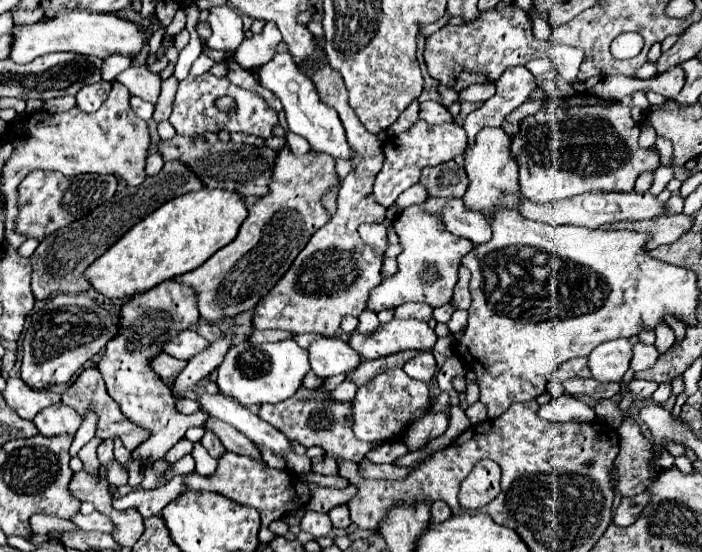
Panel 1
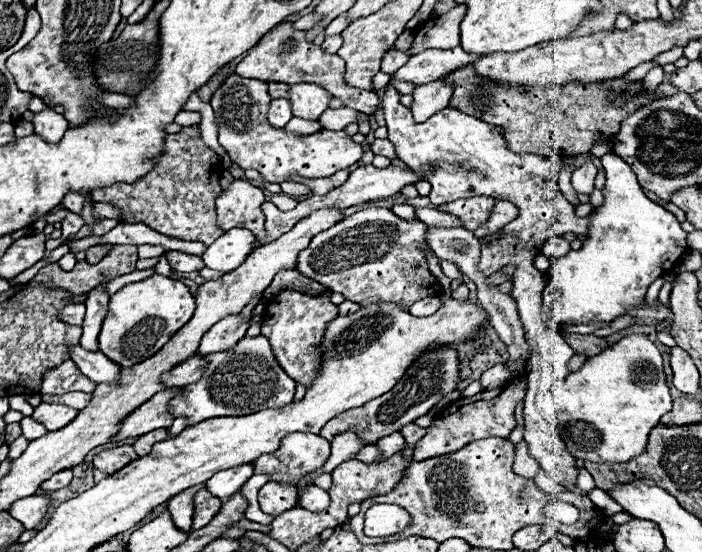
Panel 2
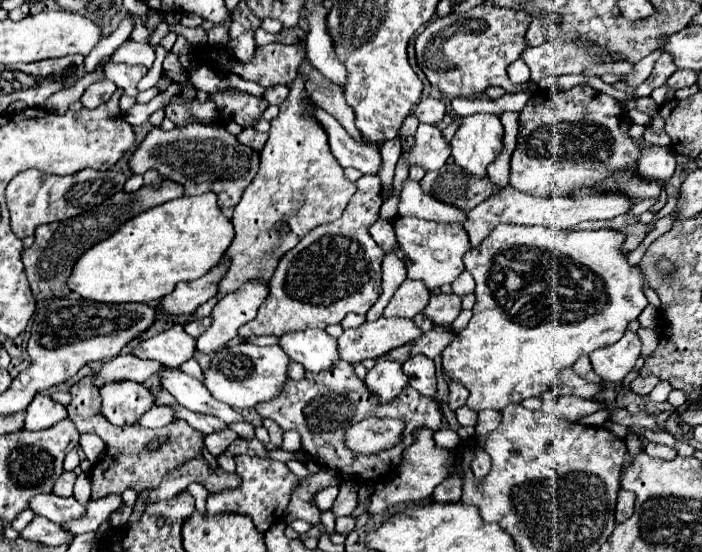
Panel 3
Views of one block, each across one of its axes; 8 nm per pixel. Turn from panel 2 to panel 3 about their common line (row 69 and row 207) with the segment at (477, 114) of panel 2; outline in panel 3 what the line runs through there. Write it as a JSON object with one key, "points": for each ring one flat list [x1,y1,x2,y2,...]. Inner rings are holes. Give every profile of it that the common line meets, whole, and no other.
{"points":[[446,164,438,172,426,172,420,186,436,200,454,204,462,210,472,210,476,204,480,204,482,200,492,196,492,192,496,192,488,178,476,180,458,164]]}

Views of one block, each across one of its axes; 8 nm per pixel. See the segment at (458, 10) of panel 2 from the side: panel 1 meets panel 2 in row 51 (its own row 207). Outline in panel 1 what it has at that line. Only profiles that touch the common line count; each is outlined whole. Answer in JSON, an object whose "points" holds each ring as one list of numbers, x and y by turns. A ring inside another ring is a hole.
{"points":[[420,206,406,208,396,220,394,230,400,238,402,252,398,256,398,272,372,290,368,298,366,310,380,312,384,308,396,308,402,302,426,302,432,308,444,306,452,298,452,288,458,280,460,260,474,248,470,240,452,236,452,232,444,230,438,216,430,212,420,212]]}

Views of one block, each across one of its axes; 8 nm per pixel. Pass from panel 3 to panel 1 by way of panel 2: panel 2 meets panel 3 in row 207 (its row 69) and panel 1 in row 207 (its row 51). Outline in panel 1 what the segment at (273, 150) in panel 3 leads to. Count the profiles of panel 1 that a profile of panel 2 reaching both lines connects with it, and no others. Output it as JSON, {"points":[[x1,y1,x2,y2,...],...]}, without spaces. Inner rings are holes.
{"points":[[288,148,278,152,270,192,248,208,250,214,236,240,224,246,224,252,216,252,204,268,196,268,196,272,186,272,172,280,194,288,200,318,206,322,218,322,228,316,236,316,254,308,260,298,276,286,312,234,330,220,328,212,320,206,320,198,332,184,336,184,336,180,338,174,334,170,334,158,328,154,294,156]]}

